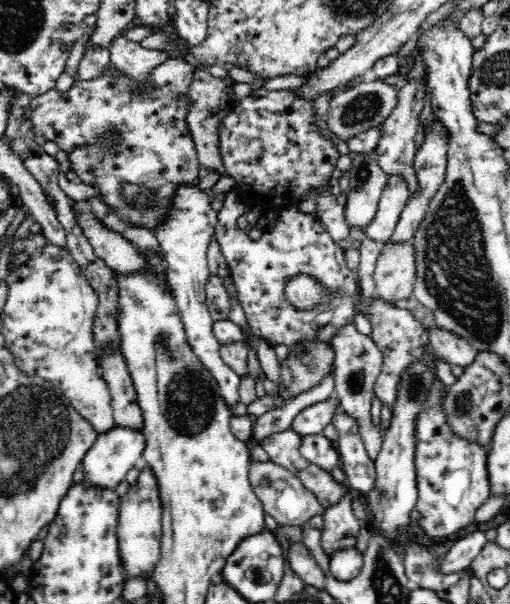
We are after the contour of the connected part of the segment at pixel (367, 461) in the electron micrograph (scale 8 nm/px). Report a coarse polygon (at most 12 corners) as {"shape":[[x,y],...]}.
{"shape":[[339,409],[332,423],[347,485],[373,490],[374,460],[357,421]]}

